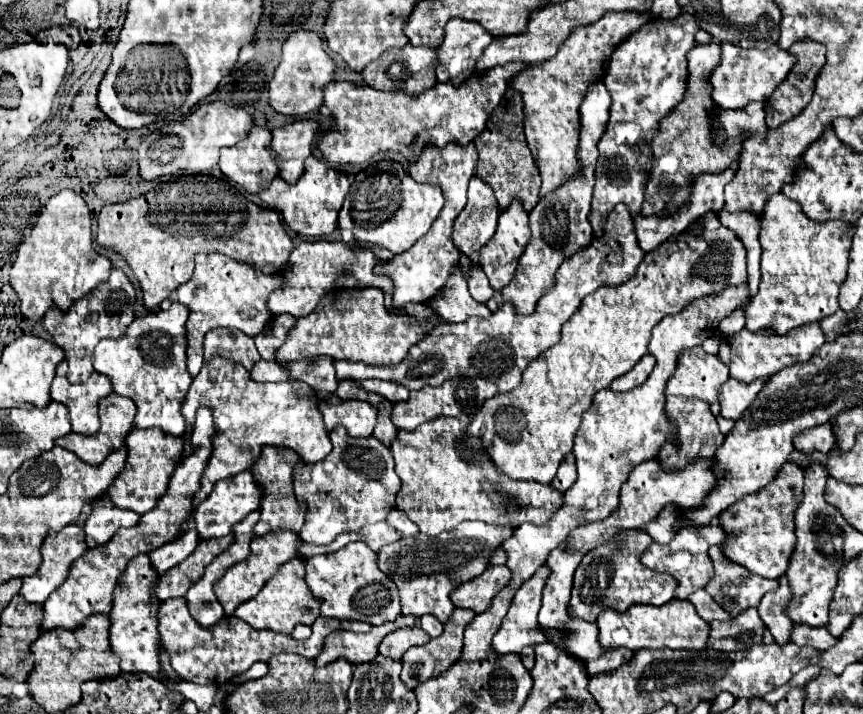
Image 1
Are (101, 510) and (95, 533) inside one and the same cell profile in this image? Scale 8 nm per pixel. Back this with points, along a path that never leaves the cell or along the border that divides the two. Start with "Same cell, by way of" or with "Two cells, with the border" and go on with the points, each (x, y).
Same cell, by way of (90, 527)

